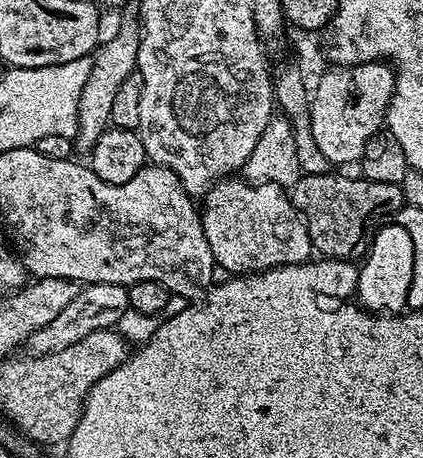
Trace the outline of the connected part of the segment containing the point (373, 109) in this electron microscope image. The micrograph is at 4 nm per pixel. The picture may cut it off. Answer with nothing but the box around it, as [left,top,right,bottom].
[308,62,395,163]

